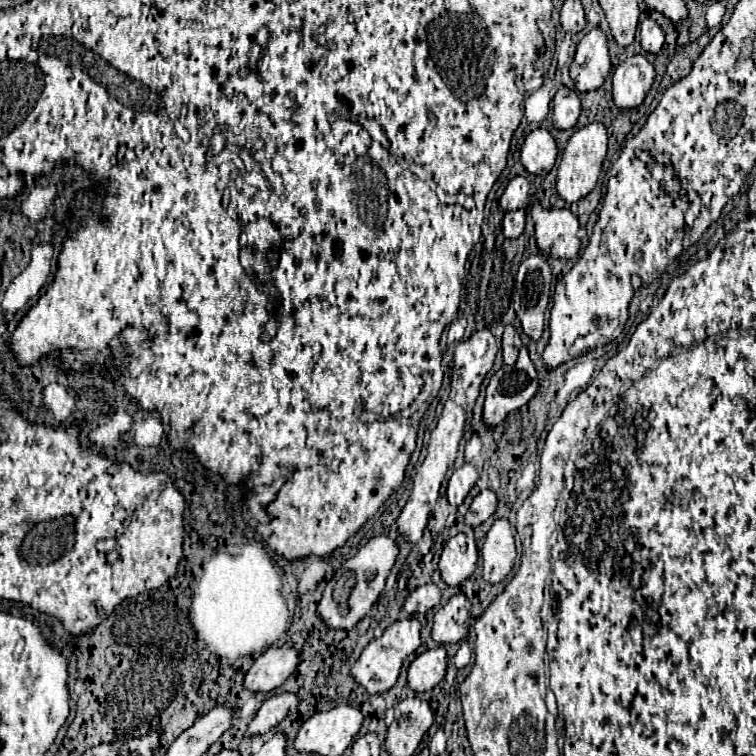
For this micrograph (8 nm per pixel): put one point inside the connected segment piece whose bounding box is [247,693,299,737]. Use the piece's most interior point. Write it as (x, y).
(275, 709)

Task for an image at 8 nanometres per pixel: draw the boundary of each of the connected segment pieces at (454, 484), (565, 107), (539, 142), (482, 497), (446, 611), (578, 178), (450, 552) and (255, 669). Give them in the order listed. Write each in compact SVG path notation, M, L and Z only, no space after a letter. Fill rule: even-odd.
M465 463L463 467L455 469L447 483L447 501L455 507L461 505L463 499L467 497L467 493L471 491L471 487L475 485L475 481L477 481L477 471L473 465Z
M561 87L553 97L553 125L555 129L571 129L581 113L581 103L575 91Z
M535 129L525 137L521 163L531 175L547 175L557 159L557 143L545 129Z
M485 489L485 491L481 491L481 493L473 499L471 507L467 509L467 513L465 513L465 523L467 523L469 527L477 527L477 525L481 525L483 521L487 521L487 519L495 513L495 509L497 509L497 497L495 497L493 491Z
M457 593L433 617L431 637L441 643L459 643L469 633L469 607L471 603L463 593Z
M591 123L575 131L561 155L559 163L559 173L557 173L557 193L565 203L575 203L581 197L589 195L599 179L601 173L601 163L607 155L607 131L605 125L601 123Z
M457 533L443 547L439 559L441 579L451 587L463 583L467 577L473 575L477 567L477 559L479 559L477 545L471 539L467 539L463 533Z
M269 647L243 675L243 687L255 693L269 693L285 683L299 665L299 655L293 647Z

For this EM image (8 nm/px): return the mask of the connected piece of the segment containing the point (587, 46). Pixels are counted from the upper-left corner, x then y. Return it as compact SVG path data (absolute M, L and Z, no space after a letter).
M591 29L577 45L575 59L571 63L571 79L577 91L599 89L611 71L607 39L601 29Z

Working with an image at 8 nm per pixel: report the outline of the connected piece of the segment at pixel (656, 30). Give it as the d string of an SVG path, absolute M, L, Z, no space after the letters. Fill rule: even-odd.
M643 19L641 21L639 37L641 37L641 47L645 51L649 51L649 53L659 53L659 49L665 43L665 35L663 35L661 27L653 19Z

